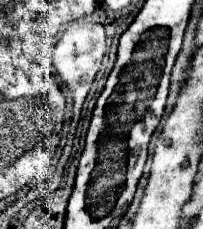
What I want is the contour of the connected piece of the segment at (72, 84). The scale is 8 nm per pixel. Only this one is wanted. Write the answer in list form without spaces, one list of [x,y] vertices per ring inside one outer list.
[[[72,22],[66,32],[60,36],[60,42],[54,46],[54,66],[58,70],[58,76],[62,78],[62,82],[66,84],[66,90],[70,92],[73,100],[73,116],[69,124],[69,134],[66,145],[63,148],[63,153],[58,161],[56,167],[56,179],[49,184],[49,191],[56,191],[63,176],[65,165],[71,155],[73,141],[75,138],[76,129],[81,118],[81,110],[83,108],[84,101],[88,90],[91,89],[92,83],[94,82],[96,72],[100,70],[102,66],[102,58],[106,54],[106,32],[102,24],[90,24],[90,22]]]

